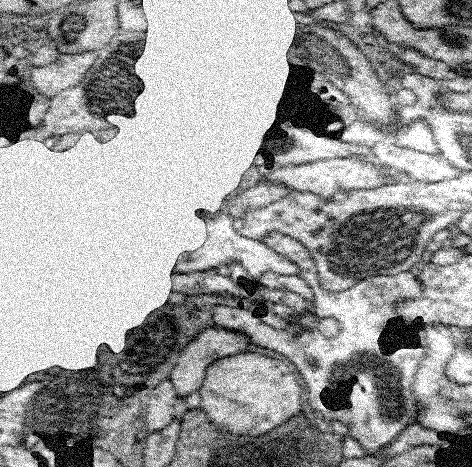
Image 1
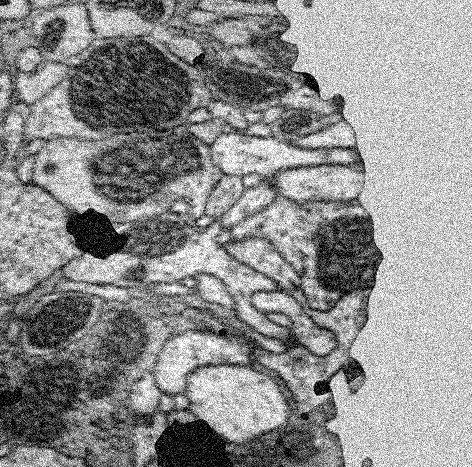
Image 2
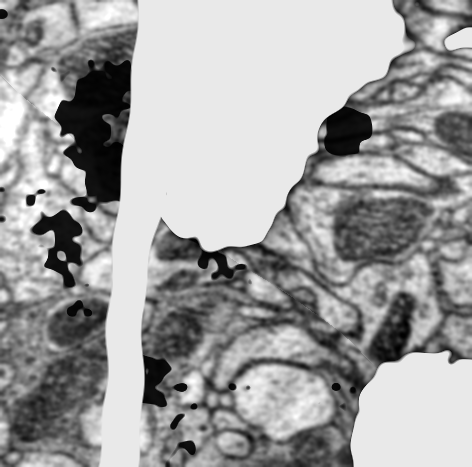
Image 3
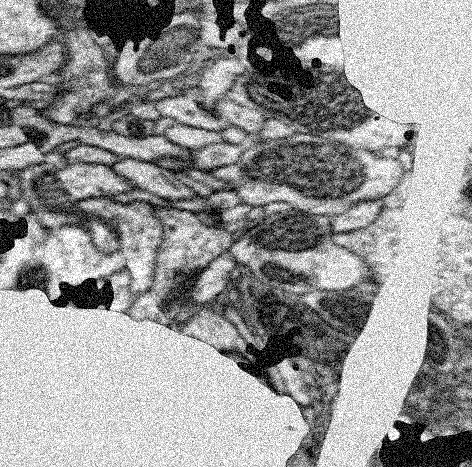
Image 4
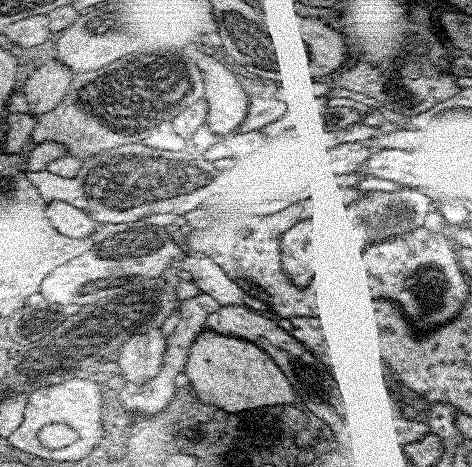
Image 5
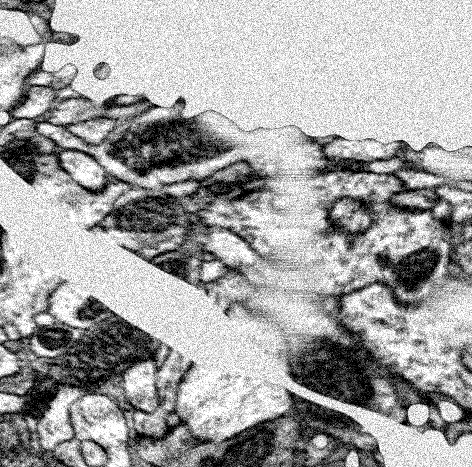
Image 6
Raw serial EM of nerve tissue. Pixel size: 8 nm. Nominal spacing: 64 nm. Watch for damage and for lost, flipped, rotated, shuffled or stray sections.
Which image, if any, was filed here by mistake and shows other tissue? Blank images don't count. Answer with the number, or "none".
none

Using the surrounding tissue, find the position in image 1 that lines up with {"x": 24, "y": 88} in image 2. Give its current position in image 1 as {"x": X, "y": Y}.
{"x": 40, "y": 88}

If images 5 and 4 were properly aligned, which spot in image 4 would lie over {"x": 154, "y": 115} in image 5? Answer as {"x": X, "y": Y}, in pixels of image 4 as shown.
{"x": 292, "y": 116}

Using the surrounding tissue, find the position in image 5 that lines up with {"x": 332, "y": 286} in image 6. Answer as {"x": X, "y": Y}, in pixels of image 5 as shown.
{"x": 292, "y": 314}

